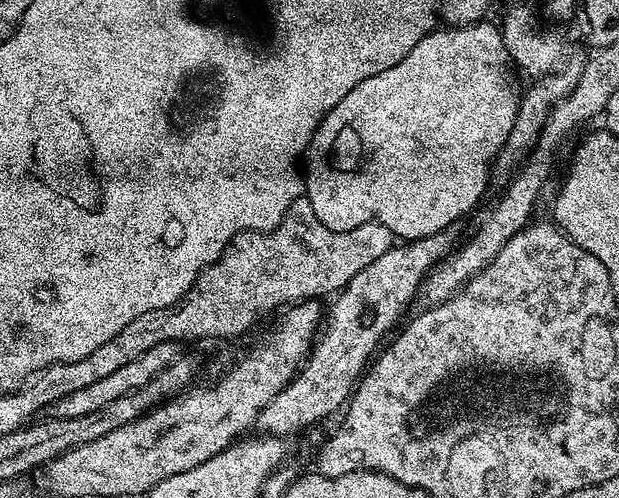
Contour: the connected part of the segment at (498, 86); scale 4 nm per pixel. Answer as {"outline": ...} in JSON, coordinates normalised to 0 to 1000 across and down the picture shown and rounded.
{"outline":[[[780,38],[766,50],[738,54],[708,54],[693,66],[640,135],[627,135],[627,143],[614,143],[614,151],[601,151],[588,159],[588,167],[575,167],[543,215],[528,223],[514,261],[498,285],[491,309],[491,394],[504,408],[504,424],[511,424],[511,440],[523,448],[536,464],[569,464],[569,456],[582,456],[588,448],[614,448],[633,464],[638,478],[651,486],[670,484],[691,472],[725,462],[732,444],[740,444],[785,388],[785,369],[795,363],[795,333],[811,291],[821,279],[821,263],[827,263],[827,247],[834,247],[834,223],[840,201],[840,179],[830,173],[830,147],[824,104],[811,76],[811,60],[792,38]]]}

